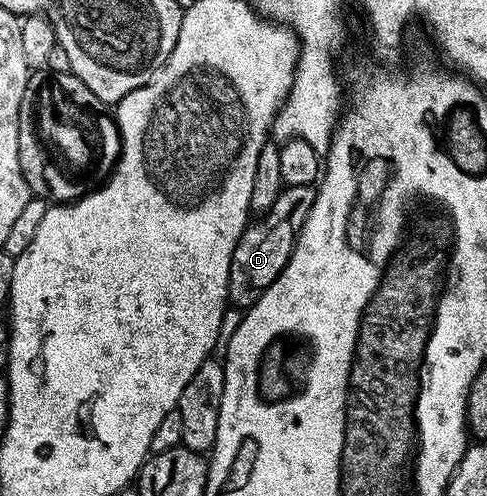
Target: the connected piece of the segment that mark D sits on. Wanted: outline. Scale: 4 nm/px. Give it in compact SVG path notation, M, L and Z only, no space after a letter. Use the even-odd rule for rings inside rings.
M288 186L279 195L269 208L267 214L258 220L252 221L239 237L237 248L233 248L233 260L229 264L229 284L227 296L232 307L246 308L256 300L281 276L285 264L291 259L295 247L295 240L299 229L305 224L309 212L313 208L316 187Z

